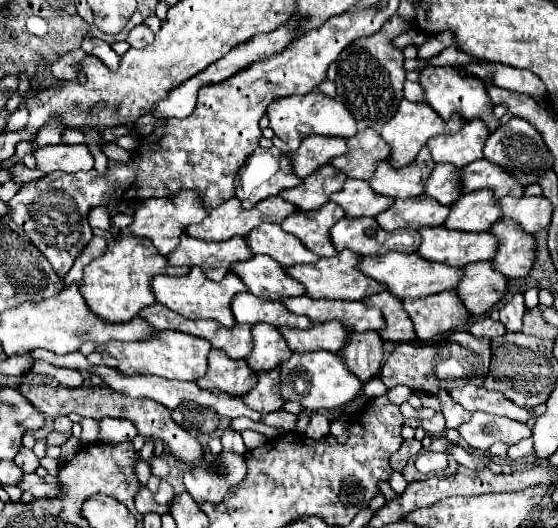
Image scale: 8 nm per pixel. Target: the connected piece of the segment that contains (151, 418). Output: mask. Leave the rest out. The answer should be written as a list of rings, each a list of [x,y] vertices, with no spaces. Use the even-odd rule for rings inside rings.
[[[29,374],[25,376],[23,384],[19,386],[19,392],[43,414],[47,414],[49,418],[57,418],[57,416],[65,416],[69,412],[77,412],[83,418],[95,418],[101,420],[105,416],[109,418],[127,418],[135,424],[137,432],[145,438],[157,438],[163,440],[163,444],[169,448],[169,452],[183,464],[189,466],[201,466],[205,462],[205,452],[201,448],[201,444],[197,442],[197,438],[193,438],[187,430],[183,430],[177,422],[171,420],[169,416],[169,408],[165,408],[163,404],[157,404],[153,400],[141,400],[141,398],[129,398],[121,392],[115,392],[113,388],[101,384],[101,386],[93,386],[91,380],[85,380],[81,388],[77,390],[65,390],[59,384],[55,384],[55,380],[47,378],[47,376],[33,376],[33,380],[39,380],[39,384],[29,384]]]

